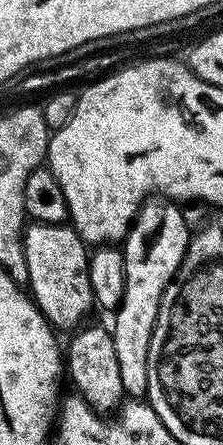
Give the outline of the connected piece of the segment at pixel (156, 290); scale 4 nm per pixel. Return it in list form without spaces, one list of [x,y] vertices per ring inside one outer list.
[[[162,197],[148,198],[127,228],[127,234],[121,243],[125,261],[125,291],[113,312],[115,324],[110,324],[109,330],[113,337],[113,349],[117,349],[121,385],[131,397],[146,396],[147,354],[161,297],[177,273],[187,252],[187,244],[193,238],[192,228],[187,228],[187,219],[179,207],[182,206],[178,202]]]

